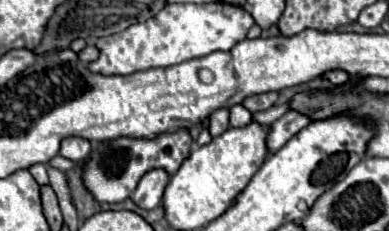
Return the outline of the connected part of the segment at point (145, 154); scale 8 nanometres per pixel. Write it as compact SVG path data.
M174 131L164 133L156 139L130 139L130 137L118 137L104 143L92 143L90 161L82 165L84 169L84 183L100 203L120 203L126 197L132 195L138 181L146 171L152 169L166 169L170 175L174 175L180 167L180 163L188 157L190 151L190 135L188 131Z

